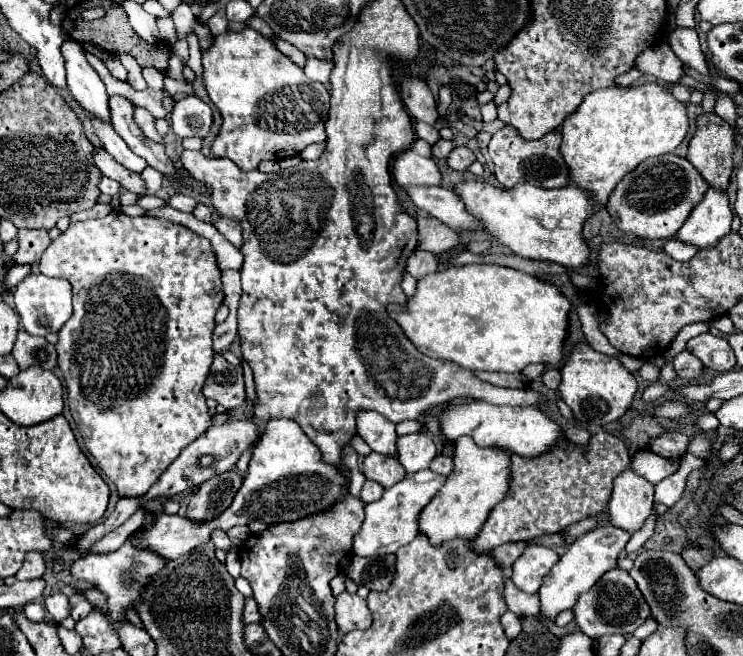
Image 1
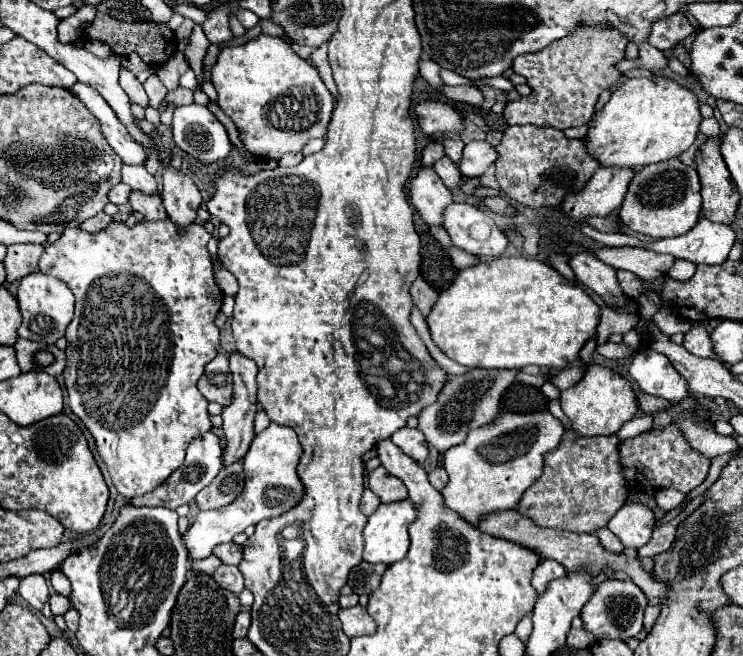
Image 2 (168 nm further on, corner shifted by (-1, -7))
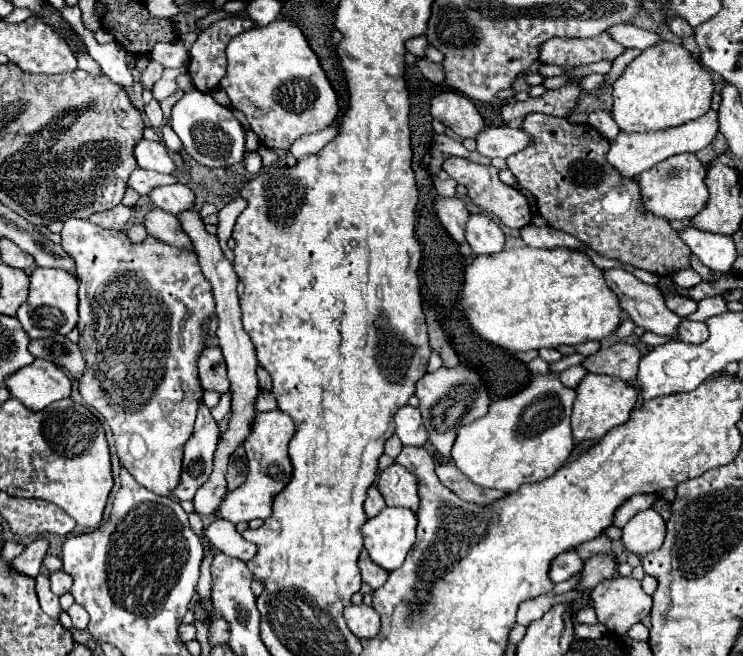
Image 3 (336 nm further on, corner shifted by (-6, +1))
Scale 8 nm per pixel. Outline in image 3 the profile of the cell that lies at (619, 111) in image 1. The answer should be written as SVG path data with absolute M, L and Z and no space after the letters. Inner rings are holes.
M660 40L658 44L642 50L640 56L636 56L624 74L614 82L614 108L612 108L612 118L620 126L620 130L626 132L648 132L648 130L664 130L670 126L686 124L688 120L694 120L710 110L710 100L712 100L714 84L710 78L710 72L702 66L698 58L694 58L684 46L668 40Z

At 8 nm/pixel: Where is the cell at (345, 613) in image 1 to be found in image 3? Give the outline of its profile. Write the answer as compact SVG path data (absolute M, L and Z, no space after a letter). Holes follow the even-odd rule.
M350 604L344 610L344 620L356 638L374 638L380 632L380 616L372 606Z

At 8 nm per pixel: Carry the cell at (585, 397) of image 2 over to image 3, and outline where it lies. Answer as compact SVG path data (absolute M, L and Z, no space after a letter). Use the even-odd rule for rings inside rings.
M588 374L576 388L574 412L572 412L572 436L576 442L598 442L610 428L624 424L630 418L630 412L636 406L638 392L624 380L602 376L602 374Z

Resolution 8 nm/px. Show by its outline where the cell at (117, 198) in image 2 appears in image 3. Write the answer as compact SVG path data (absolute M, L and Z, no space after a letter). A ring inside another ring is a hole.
M136 168L136 170L130 174L128 186L132 186L138 194L148 196L148 192L154 190L156 186L162 186L162 184L174 184L174 182L178 182L176 176L168 176L168 174L158 174L158 172L150 172L150 170Z

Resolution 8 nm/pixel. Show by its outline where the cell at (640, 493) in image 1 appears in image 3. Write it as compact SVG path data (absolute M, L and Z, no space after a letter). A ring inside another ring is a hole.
M644 510L638 512L624 528L622 528L622 544L624 550L634 552L638 556L644 556L648 552L654 552L662 546L666 528L664 520L656 510Z

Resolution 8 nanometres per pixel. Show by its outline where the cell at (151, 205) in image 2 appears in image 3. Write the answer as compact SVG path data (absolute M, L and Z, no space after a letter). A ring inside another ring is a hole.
M154 208L150 214L146 214L146 230L150 236L162 240L164 244L170 244L170 246L180 248L180 250L194 252L192 240L182 230L178 218L170 216L168 212L164 212L160 208Z

